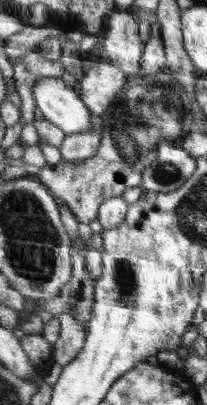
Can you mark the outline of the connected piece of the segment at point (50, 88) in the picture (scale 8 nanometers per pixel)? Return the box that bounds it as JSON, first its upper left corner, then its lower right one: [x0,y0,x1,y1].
[32,75,92,133]

